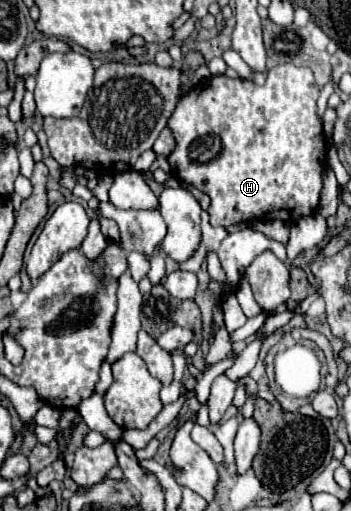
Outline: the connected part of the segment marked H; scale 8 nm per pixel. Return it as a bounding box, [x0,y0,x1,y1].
[167,63,327,227]

